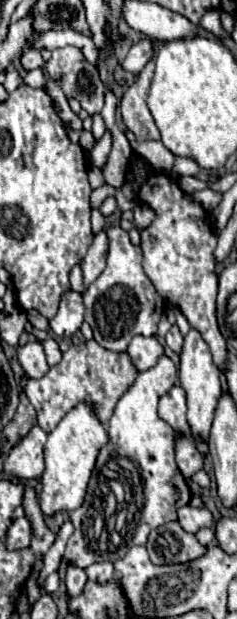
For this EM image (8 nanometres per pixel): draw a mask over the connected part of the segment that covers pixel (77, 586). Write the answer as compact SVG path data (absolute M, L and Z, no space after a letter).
M67 567L67 575L65 575L65 585L67 585L67 597L79 597L83 593L83 587L87 583L87 575L85 569L79 567Z

